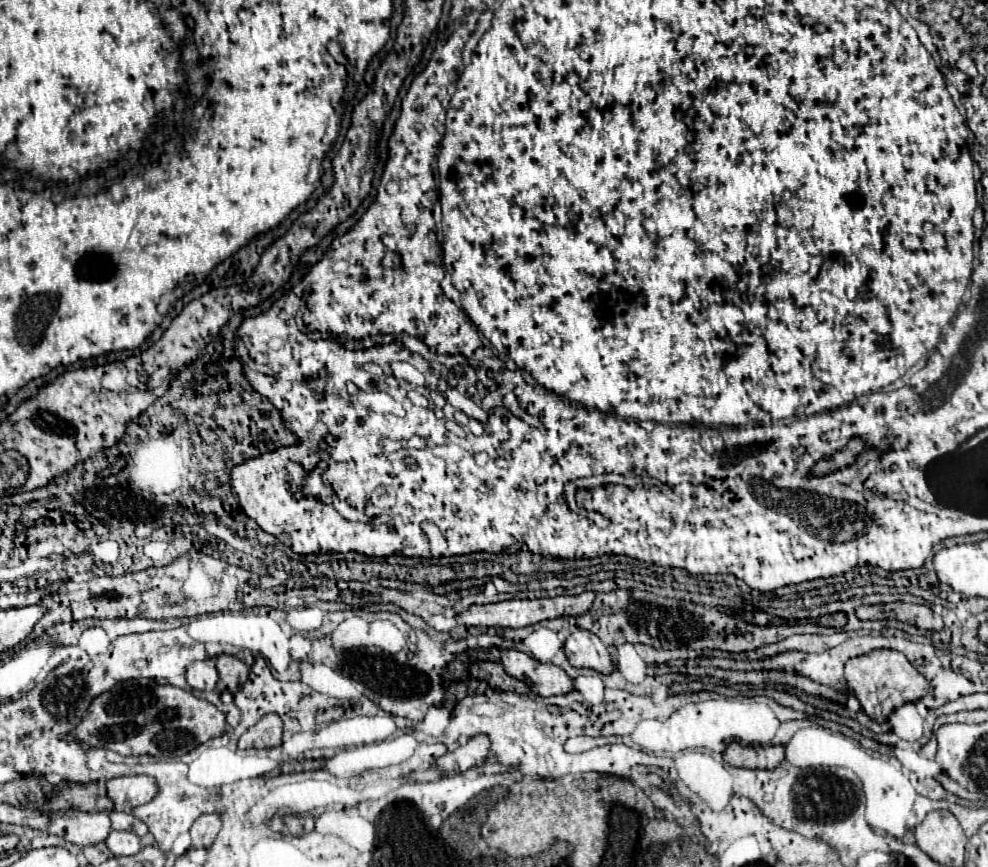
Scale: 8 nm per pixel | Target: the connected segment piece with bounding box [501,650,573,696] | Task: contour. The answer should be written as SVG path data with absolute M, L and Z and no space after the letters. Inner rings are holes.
M501 650L505 672L529 686L533 694L555 696L573 690L567 672L555 664L541 664L533 656L519 650Z

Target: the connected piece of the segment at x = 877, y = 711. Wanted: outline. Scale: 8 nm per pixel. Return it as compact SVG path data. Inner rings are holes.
M885 648L849 658L845 664L845 682L847 690L851 690L861 702L863 712L875 722L885 722L893 708L905 702L915 702L929 690L929 682L921 672L917 672L917 668L905 658L905 654Z

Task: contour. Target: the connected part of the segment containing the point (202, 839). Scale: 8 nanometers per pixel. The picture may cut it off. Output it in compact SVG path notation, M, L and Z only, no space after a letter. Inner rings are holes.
M217 812L201 814L191 826L191 838L193 838L191 846L205 846L205 848L211 846L219 830L221 830L221 814Z

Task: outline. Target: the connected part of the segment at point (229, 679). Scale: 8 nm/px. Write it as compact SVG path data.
M221 654L217 656L217 672L219 672L219 680L221 684L229 690L229 692L237 692L237 688L247 680L249 674L249 666L245 662L241 662L235 656L229 654Z

